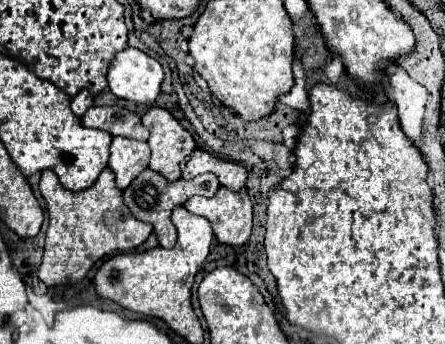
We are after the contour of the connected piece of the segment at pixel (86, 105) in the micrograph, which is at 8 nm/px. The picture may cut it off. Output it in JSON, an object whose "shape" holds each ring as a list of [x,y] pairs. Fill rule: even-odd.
{"shape":[[[82,89],[78,95],[72,97],[72,113],[76,117],[82,117],[84,111],[90,109],[90,107],[92,107],[92,95],[86,89]]]}

